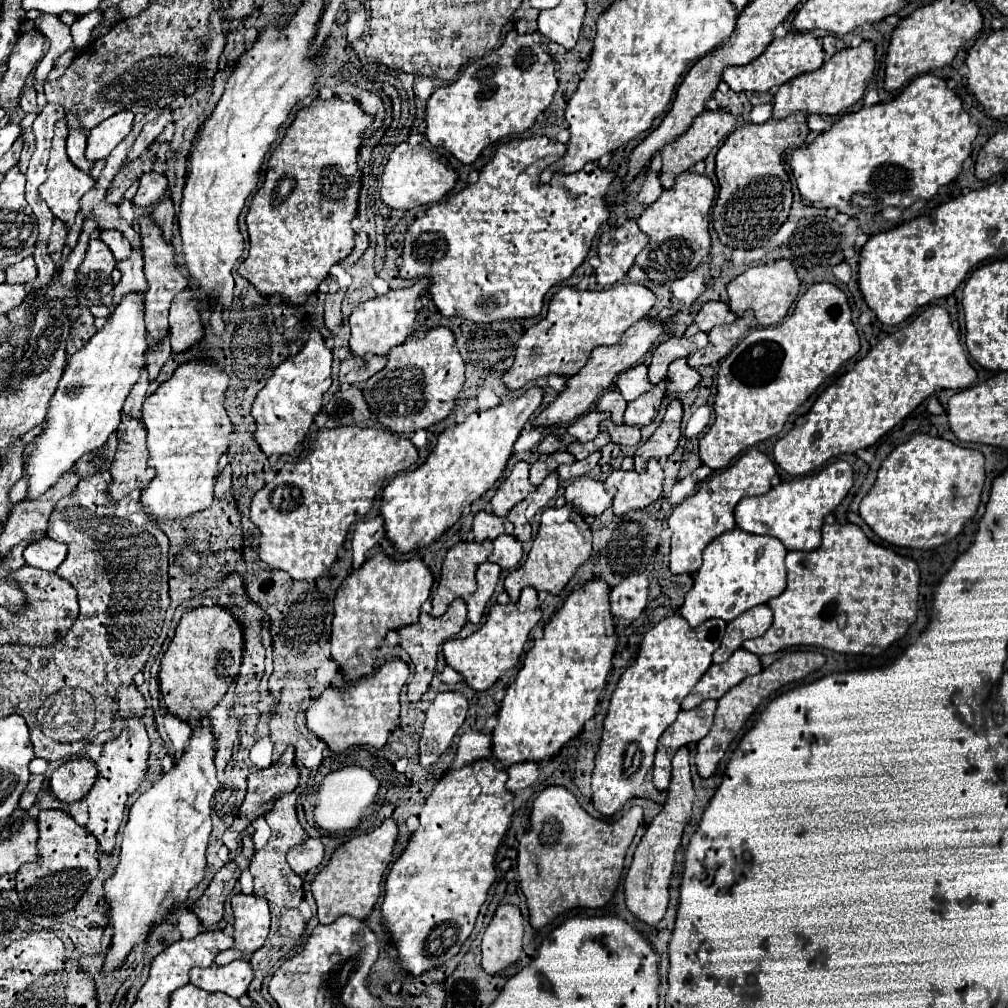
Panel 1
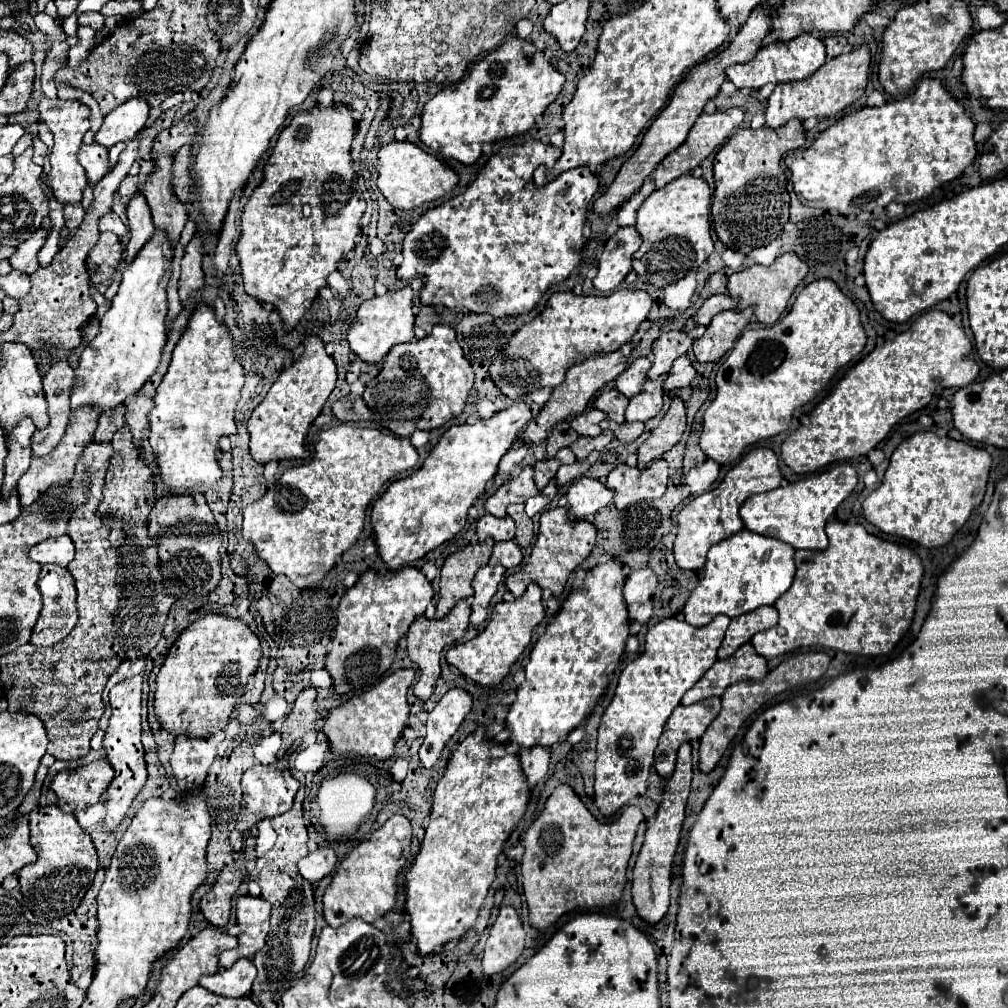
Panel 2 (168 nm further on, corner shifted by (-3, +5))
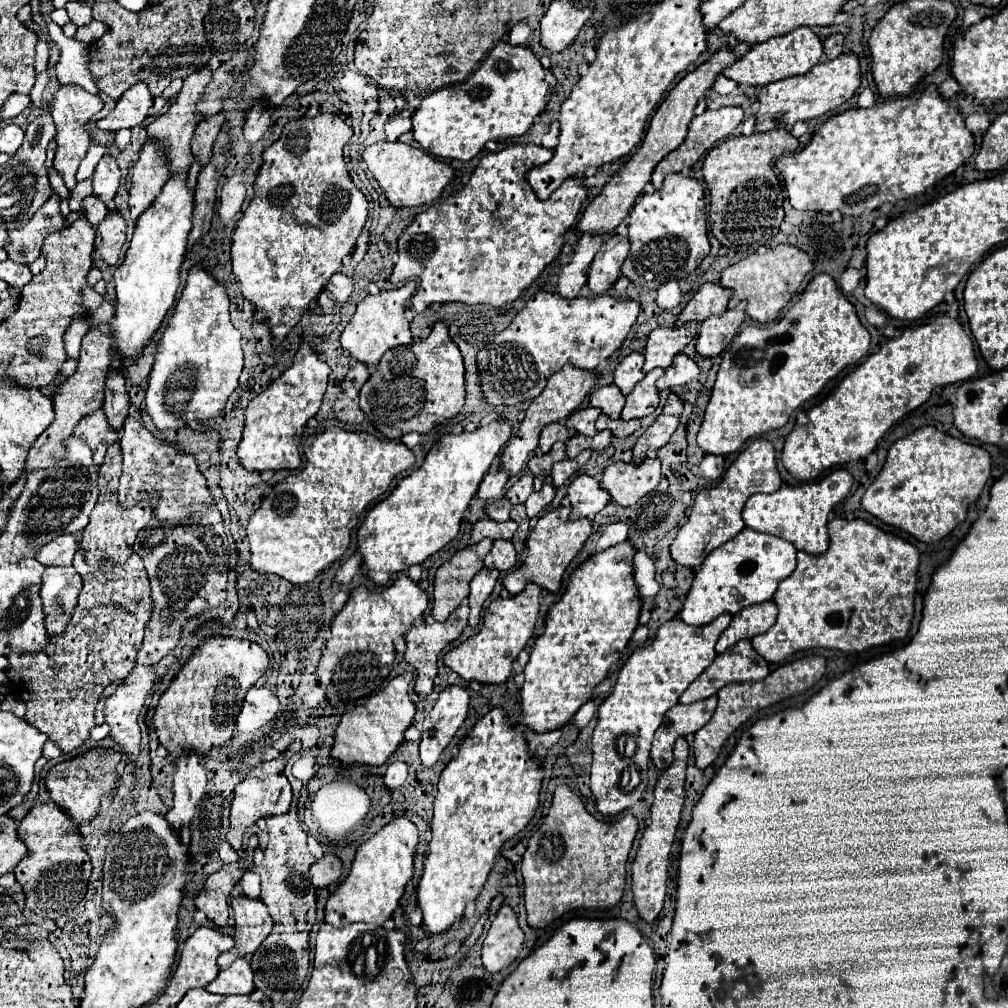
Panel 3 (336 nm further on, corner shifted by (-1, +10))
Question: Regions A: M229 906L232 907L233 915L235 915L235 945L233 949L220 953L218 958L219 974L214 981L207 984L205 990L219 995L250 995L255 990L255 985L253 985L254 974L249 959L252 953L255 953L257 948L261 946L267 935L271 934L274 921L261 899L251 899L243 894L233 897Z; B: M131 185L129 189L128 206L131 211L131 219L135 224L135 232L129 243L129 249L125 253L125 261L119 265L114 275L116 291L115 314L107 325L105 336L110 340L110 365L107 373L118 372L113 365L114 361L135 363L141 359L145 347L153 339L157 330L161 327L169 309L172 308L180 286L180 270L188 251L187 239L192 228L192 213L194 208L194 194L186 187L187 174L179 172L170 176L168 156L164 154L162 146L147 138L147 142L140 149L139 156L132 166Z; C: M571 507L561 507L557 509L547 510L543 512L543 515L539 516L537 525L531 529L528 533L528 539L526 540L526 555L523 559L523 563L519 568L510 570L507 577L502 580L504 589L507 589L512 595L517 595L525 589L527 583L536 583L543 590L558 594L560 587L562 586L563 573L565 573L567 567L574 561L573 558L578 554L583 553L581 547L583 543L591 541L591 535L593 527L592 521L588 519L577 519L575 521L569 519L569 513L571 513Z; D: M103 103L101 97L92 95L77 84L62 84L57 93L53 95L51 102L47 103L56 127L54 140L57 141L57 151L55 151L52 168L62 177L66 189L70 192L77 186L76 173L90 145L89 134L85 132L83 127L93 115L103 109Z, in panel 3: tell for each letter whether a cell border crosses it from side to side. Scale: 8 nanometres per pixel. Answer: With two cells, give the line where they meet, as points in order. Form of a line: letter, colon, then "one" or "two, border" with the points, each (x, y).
A: two, border (248, 959), (238, 957), (229, 966), (220, 969)
B: two, border (170, 176), (154, 199), (136, 221)
C: one
D: one

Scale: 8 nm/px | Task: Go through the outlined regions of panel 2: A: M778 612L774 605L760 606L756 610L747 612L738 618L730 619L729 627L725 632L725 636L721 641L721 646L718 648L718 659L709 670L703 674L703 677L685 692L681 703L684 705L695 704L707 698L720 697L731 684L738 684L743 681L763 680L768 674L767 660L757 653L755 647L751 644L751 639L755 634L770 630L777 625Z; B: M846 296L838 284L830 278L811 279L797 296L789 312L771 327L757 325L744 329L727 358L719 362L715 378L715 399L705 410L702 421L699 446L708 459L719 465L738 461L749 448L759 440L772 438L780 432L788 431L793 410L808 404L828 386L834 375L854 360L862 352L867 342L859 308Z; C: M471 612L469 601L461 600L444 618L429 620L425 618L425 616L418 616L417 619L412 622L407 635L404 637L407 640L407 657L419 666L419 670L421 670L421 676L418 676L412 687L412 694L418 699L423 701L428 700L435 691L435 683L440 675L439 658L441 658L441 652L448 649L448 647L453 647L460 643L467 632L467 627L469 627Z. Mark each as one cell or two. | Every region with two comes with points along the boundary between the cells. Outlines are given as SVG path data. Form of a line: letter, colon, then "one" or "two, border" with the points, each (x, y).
A: two, border (750, 641), (743, 643), (724, 659), (718, 659)
B: one
C: one

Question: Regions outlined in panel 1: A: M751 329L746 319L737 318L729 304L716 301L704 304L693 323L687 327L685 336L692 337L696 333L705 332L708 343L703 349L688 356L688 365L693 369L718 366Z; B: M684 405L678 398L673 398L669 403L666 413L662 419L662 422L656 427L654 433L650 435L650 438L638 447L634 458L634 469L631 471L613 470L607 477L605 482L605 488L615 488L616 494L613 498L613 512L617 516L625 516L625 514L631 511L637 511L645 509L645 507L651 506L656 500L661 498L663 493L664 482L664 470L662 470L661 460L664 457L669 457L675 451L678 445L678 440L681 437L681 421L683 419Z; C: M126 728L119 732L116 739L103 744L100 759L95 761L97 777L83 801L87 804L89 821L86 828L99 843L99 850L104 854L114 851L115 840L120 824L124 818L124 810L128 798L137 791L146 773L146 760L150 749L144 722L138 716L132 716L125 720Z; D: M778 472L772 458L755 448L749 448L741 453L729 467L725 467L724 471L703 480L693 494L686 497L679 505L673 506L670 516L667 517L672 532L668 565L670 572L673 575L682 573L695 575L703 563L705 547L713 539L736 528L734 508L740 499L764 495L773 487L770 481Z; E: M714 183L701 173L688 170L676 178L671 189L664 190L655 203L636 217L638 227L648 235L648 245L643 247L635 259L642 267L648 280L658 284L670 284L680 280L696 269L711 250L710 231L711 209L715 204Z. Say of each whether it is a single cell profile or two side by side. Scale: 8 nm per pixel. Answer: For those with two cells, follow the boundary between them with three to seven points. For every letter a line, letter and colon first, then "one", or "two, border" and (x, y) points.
A: two, border (737, 318), (731, 322), (716, 325), (707, 334)
B: two, border (659, 461), (652, 458), (642, 471), (639, 472), (633, 469)
C: one
D: one
E: one

